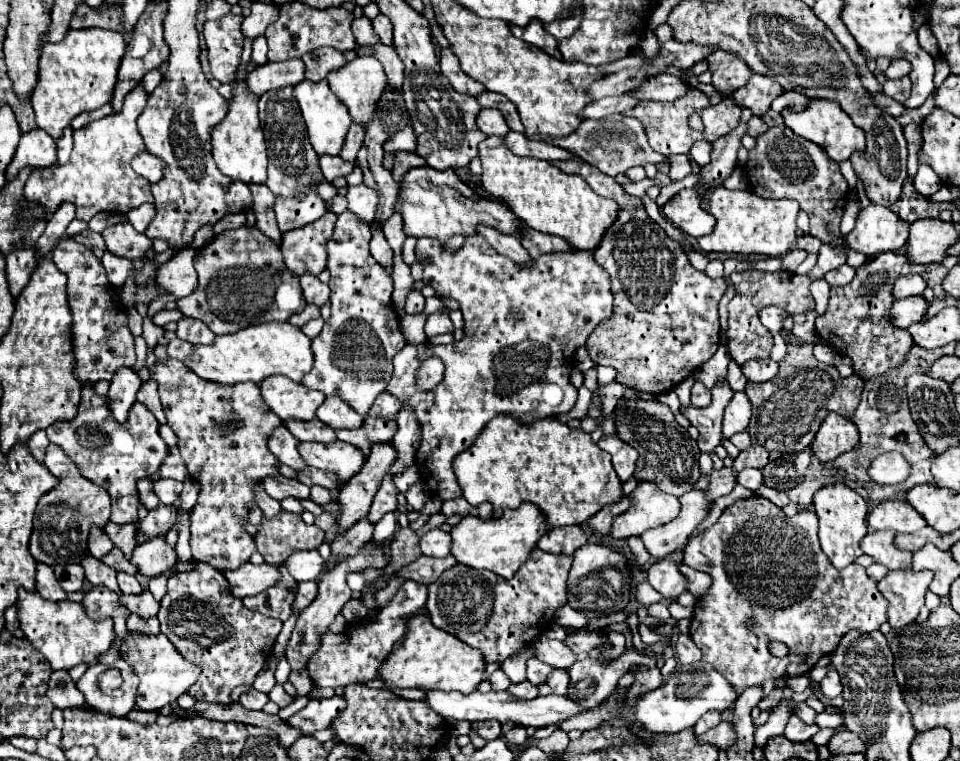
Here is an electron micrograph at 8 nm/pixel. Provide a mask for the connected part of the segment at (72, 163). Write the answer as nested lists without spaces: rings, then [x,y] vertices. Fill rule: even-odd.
[[[140,81],[126,95],[122,111],[110,113],[108,117],[92,121],[88,127],[74,131],[74,149],[68,165],[34,169],[24,187],[26,197],[46,205],[48,213],[54,213],[62,201],[70,201],[76,205],[76,219],[82,221],[90,221],[98,211],[128,213],[142,203],[152,203],[154,197],[150,193],[150,181],[134,173],[130,167],[130,161],[146,151],[146,145],[136,131],[136,117],[142,113],[146,99],[148,95]]]

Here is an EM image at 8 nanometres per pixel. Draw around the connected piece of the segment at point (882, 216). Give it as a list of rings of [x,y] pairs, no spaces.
[[[868,205],[860,209],[856,227],[846,235],[852,249],[874,257],[882,251],[898,251],[906,243],[906,221],[882,205]]]

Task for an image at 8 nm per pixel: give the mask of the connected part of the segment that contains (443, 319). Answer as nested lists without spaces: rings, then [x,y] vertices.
[[[434,313],[426,321],[426,335],[428,337],[442,335],[442,333],[452,333],[452,331],[454,331],[454,325],[452,325],[452,321],[446,313]]]

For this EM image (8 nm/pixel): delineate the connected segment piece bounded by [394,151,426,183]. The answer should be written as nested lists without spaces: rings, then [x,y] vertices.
[[[400,151],[400,153],[396,153],[396,157],[394,157],[394,166],[396,167],[396,173],[400,173],[400,175],[395,175],[394,179],[396,182],[400,183],[402,181],[402,177],[410,171],[410,169],[414,169],[414,167],[420,167],[420,165],[426,165],[426,161],[422,161],[422,157],[418,157],[416,153],[406,153],[406,151]]]

